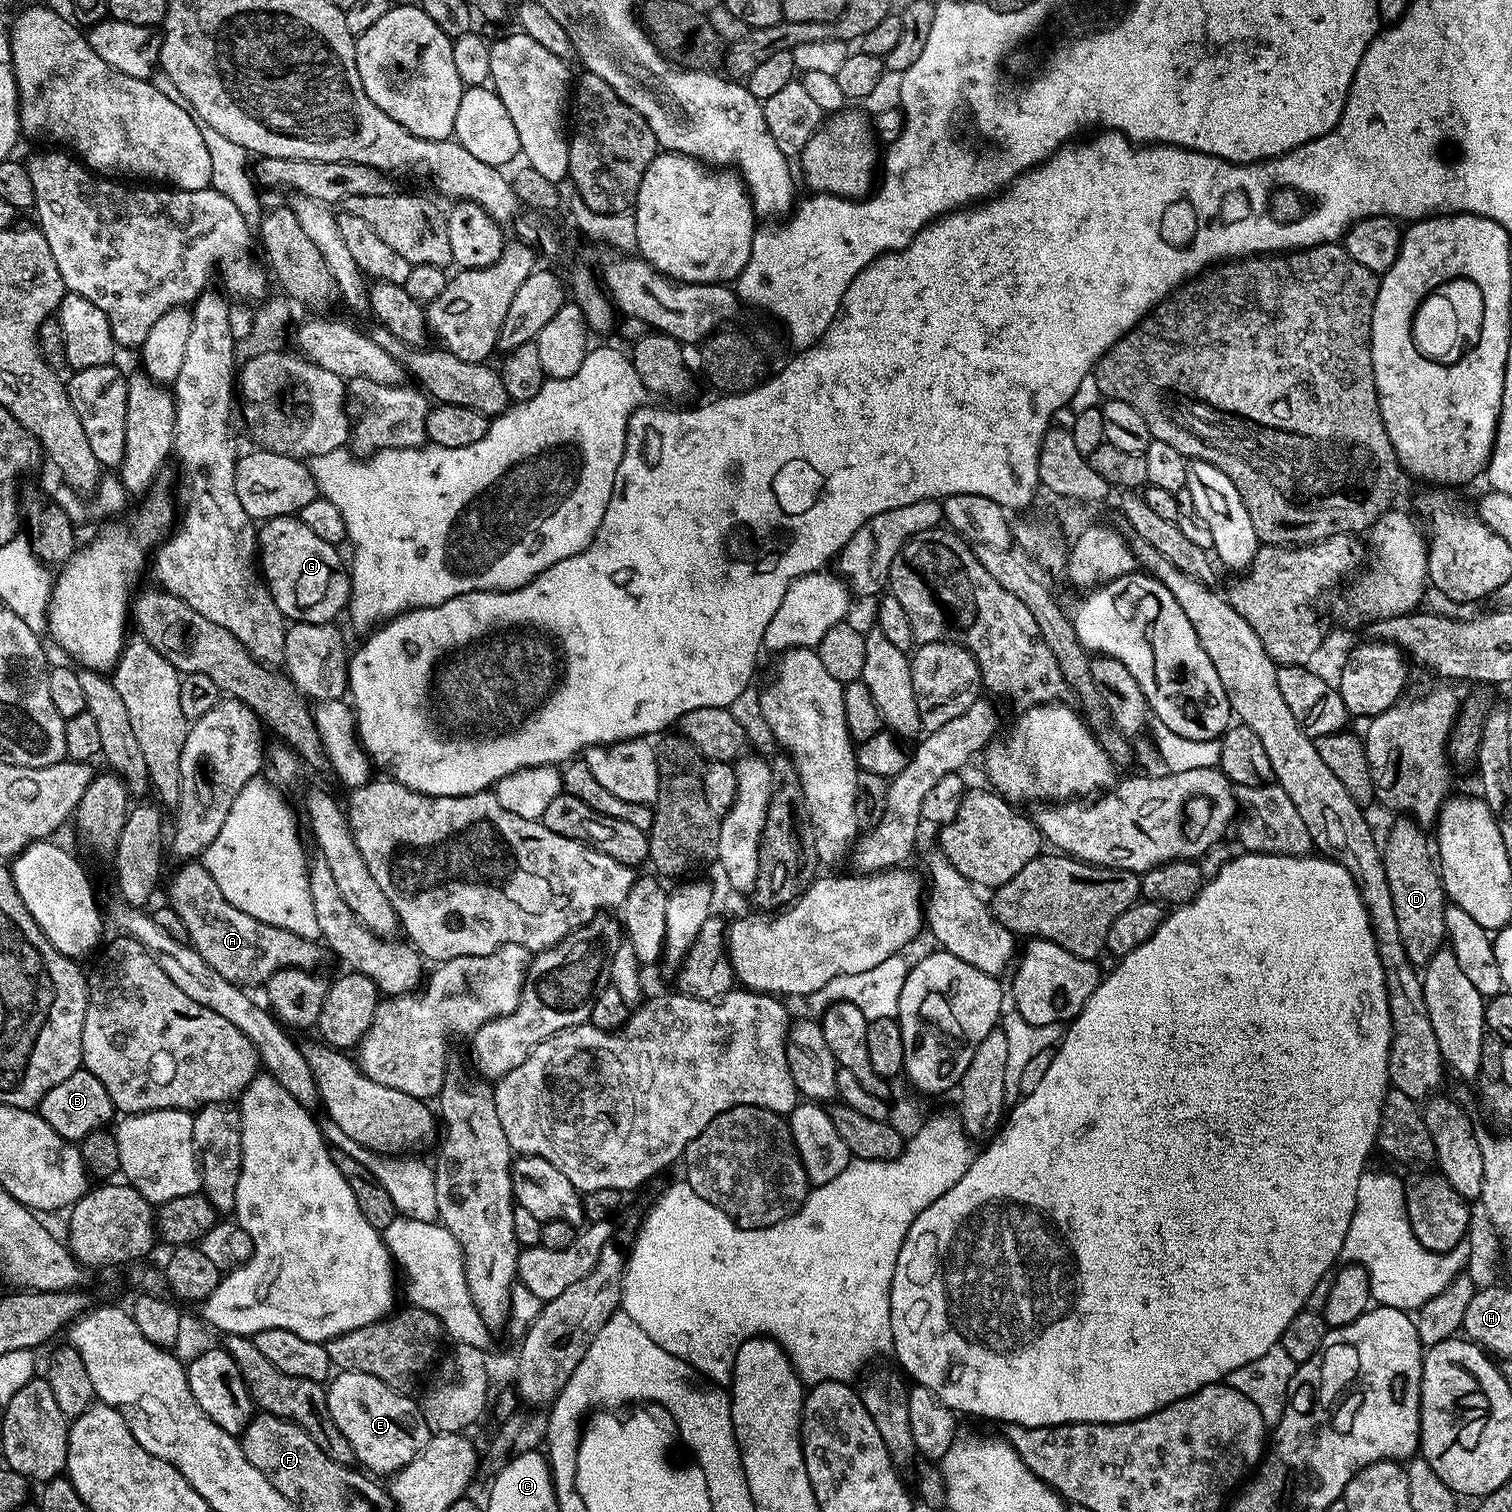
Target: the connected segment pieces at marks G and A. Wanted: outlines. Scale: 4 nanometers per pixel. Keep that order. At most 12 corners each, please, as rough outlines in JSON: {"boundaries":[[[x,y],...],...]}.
{"boundaries":[[[299,515],[258,528],[258,567],[289,621],[348,606],[337,545]],[[203,863],[168,880],[191,947],[239,986],[317,967],[315,939],[232,906]]]}

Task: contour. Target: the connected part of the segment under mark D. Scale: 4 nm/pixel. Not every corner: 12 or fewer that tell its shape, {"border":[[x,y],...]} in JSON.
{"border":[[1396,820],[1381,849],[1406,958],[1446,942],[1446,895],[1423,829]]}

